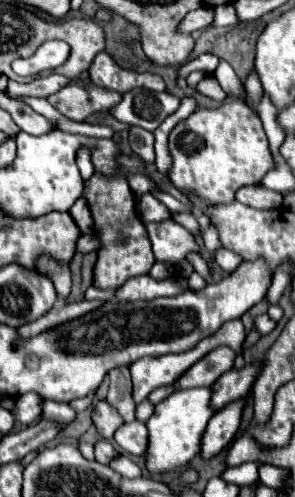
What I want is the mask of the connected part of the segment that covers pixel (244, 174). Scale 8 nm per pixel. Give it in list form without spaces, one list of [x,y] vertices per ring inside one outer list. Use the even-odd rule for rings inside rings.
[[[241,99],[225,101],[215,109],[197,109],[185,121],[173,127],[169,135],[173,167],[171,183],[201,195],[207,203],[231,203],[235,191],[243,185],[259,185],[263,175],[275,169],[267,135],[257,113]]]

